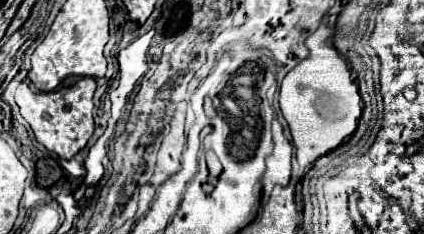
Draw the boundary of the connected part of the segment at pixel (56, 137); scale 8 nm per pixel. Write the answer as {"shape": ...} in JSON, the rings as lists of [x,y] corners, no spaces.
{"shape":[[[82,77],[74,85],[60,87],[50,93],[36,91],[24,83],[16,89],[16,103],[20,107],[22,117],[32,127],[36,141],[42,143],[46,149],[58,153],[62,159],[72,159],[94,133],[94,91],[96,79],[92,77]]]}

